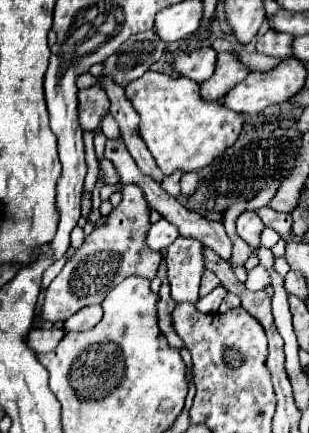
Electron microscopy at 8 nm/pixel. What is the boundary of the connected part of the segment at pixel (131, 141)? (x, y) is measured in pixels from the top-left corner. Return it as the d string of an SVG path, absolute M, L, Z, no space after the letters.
M101 76L99 84L105 88L109 100L111 100L111 116L115 118L115 122L121 128L121 138L127 146L127 150L131 152L133 160L139 164L139 170L145 172L147 176L155 178L155 182L163 182L163 172L159 170L159 166L155 164L151 152L147 150L145 142L139 136L139 114L137 110L131 106L129 98L125 96L123 86L115 84L115 80L111 76Z

